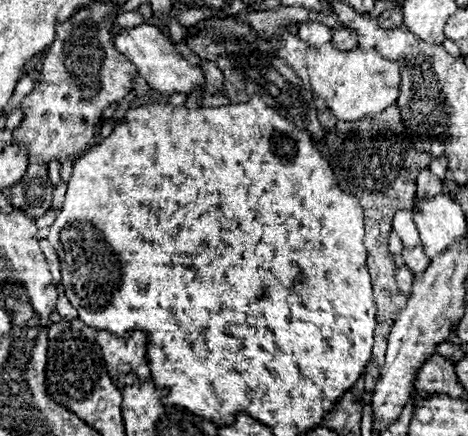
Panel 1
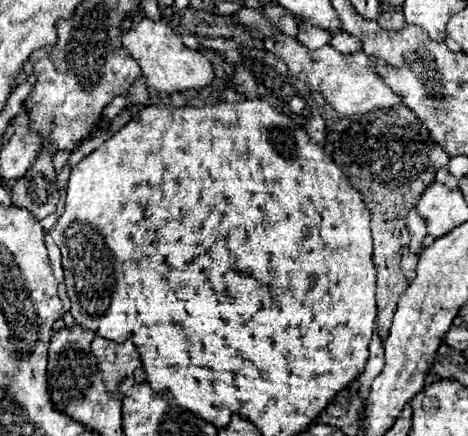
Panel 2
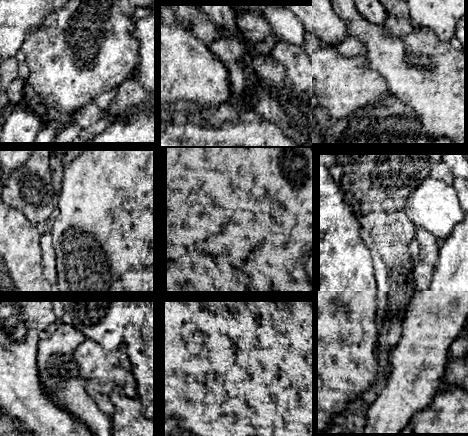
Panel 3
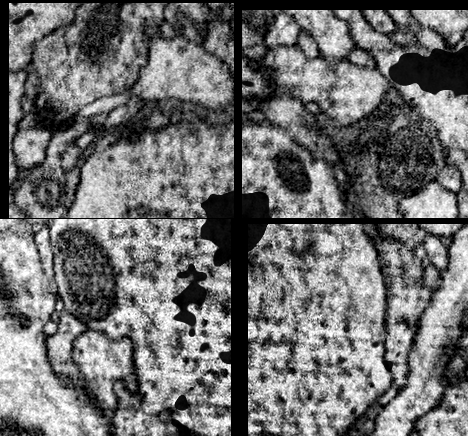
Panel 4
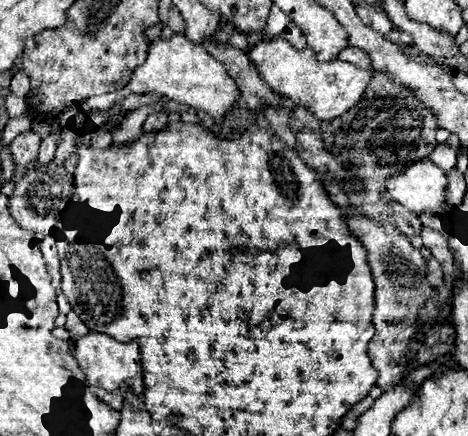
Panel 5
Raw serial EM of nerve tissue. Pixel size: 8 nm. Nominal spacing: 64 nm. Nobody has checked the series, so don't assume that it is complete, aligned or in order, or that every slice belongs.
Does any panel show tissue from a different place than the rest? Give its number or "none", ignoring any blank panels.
none

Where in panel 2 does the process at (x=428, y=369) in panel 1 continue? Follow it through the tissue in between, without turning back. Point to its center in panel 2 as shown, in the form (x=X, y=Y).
(x=449, y=364)

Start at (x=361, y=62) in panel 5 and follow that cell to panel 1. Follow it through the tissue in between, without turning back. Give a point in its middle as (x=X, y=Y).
(x=345, y=40)

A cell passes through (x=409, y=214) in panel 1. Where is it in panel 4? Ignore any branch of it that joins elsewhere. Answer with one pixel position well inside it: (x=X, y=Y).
(x=437, y=251)

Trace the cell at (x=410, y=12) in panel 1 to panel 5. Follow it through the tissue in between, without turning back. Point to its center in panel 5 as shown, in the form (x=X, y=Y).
(x=437, y=10)

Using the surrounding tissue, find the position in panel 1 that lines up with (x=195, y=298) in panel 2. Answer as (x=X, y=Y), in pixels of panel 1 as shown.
(x=201, y=293)

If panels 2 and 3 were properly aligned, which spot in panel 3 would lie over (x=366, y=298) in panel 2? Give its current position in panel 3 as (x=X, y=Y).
(x=369, y=302)

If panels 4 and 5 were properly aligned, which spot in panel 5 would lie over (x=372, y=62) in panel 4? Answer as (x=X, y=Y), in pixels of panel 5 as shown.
(x=362, y=58)

